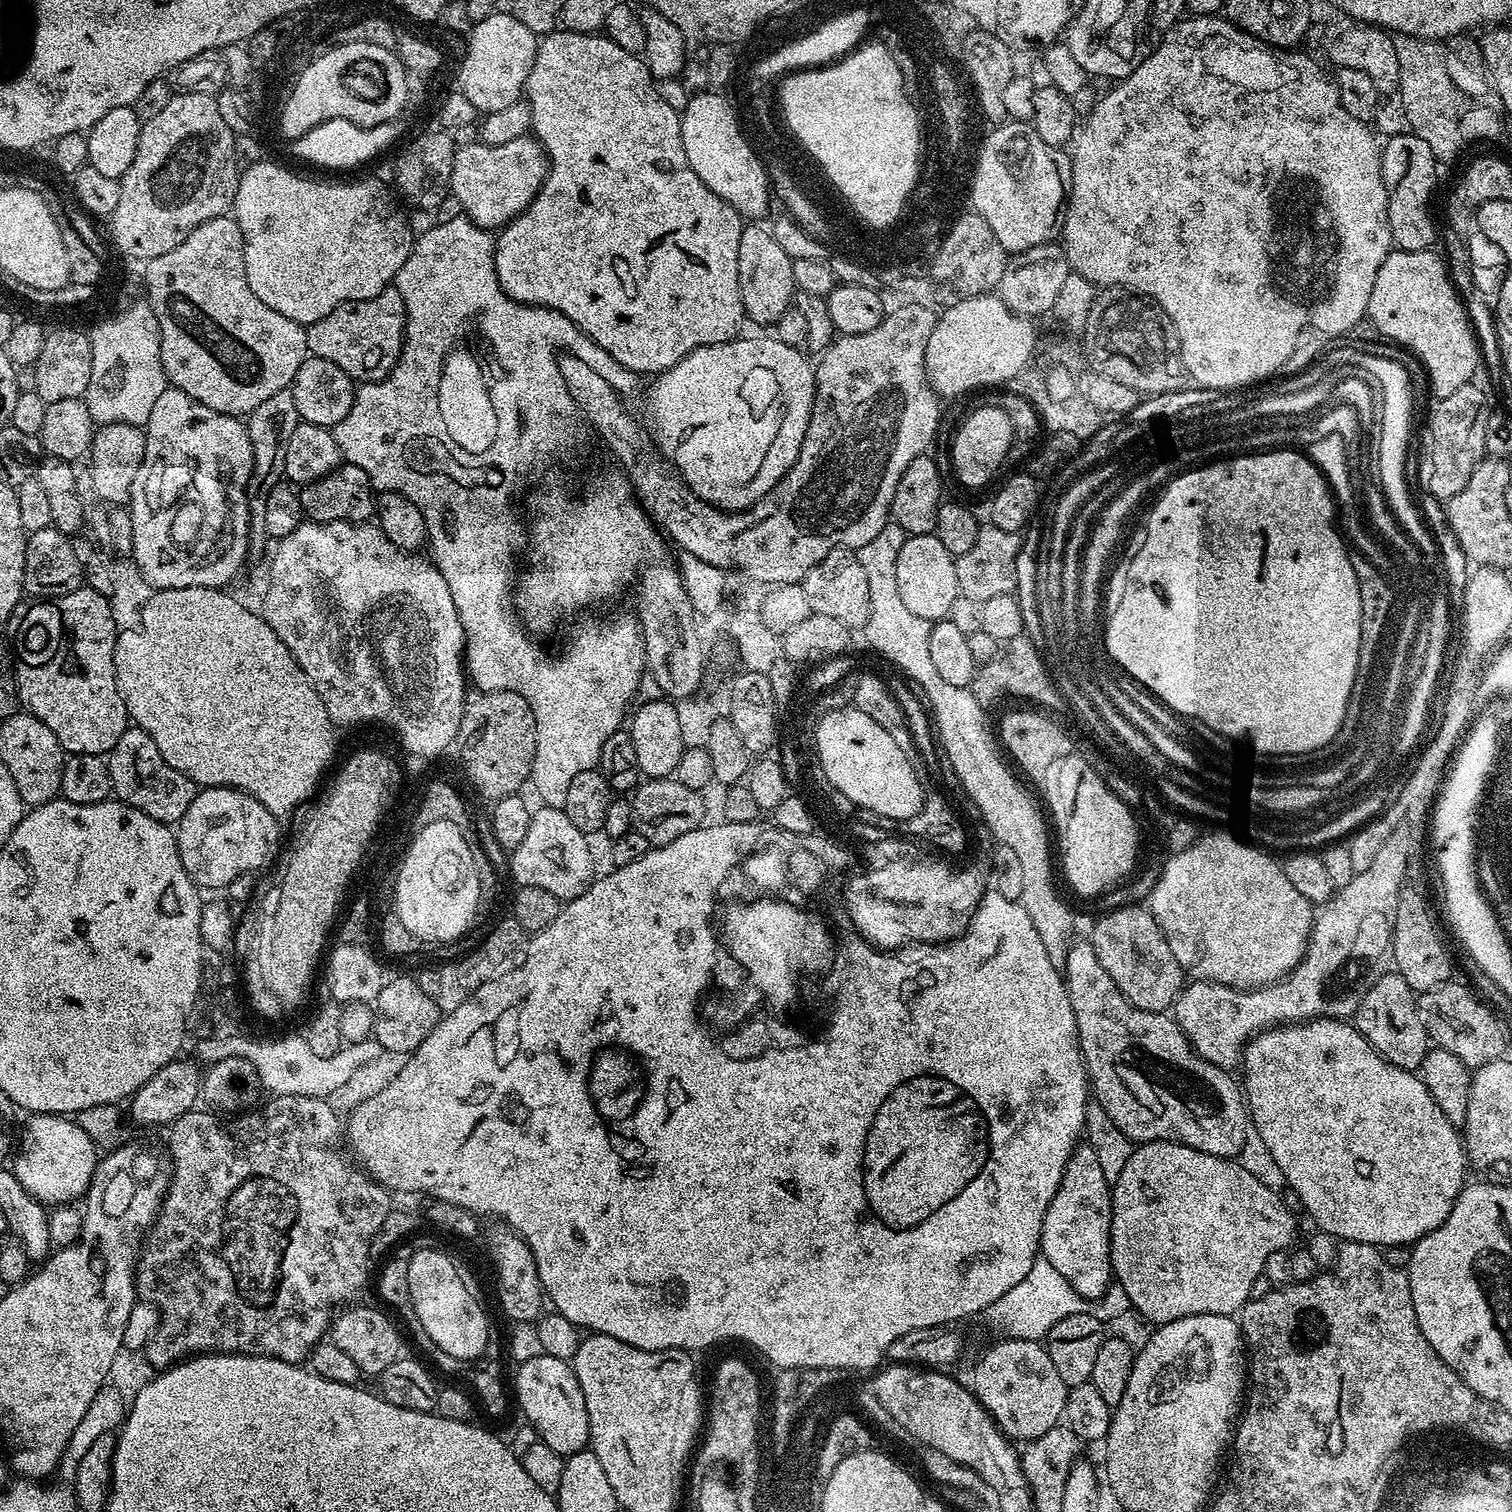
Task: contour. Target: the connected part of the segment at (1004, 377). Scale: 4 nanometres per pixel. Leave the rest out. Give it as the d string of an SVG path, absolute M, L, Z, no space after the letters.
M999 295L961 298L939 313L930 342L926 342L928 384L937 397L960 396L975 388L1015 381L1027 369L1037 351L1033 321L1016 316L1000 301Z

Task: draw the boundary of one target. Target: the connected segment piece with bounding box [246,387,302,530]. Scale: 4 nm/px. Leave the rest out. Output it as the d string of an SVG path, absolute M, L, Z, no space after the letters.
M291 387L278 390L278 394L273 394L271 398L266 398L266 402L261 402L259 406L252 412L248 413L246 423L248 433L250 434L250 446L254 454L254 462L252 463L252 477L248 483L248 514L250 524L253 529L263 529L266 522L266 494L278 483L281 483L284 474L284 463L286 462L286 438L290 438L290 430L294 430L294 426L301 423L298 414L298 406L294 406L294 394Z

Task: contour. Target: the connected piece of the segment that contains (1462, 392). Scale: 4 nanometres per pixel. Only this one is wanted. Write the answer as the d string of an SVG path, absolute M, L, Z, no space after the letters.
M1474 382L1460 386L1453 394L1431 405L1428 422L1418 443L1419 487L1436 499L1447 500L1458 494L1485 457L1486 422L1490 415L1485 392Z

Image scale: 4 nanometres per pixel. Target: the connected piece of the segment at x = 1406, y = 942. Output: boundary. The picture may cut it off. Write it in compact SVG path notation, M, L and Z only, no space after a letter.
M1412 886L1405 887L1398 898L1398 914L1394 922L1394 938L1392 939L1392 958L1395 971L1399 972L1402 978L1406 978L1408 985L1417 994L1430 990L1439 984L1447 984L1453 979L1452 960L1448 957L1448 948L1444 945L1444 940L1440 937L1440 932L1436 929L1431 914L1428 913L1428 904L1424 901L1423 894L1415 892Z

